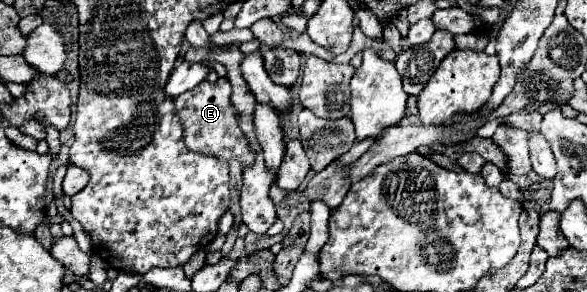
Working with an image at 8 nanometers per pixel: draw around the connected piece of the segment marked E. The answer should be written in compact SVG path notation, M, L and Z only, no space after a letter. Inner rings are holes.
M218 78L216 82L204 80L196 88L180 94L174 100L174 108L184 128L184 144L188 150L204 156L216 156L226 164L238 160L242 168L246 168L248 164L252 164L252 160L256 160L256 152L252 150L248 138L240 128L240 118L230 100L230 94L232 94L232 86L228 78Z

